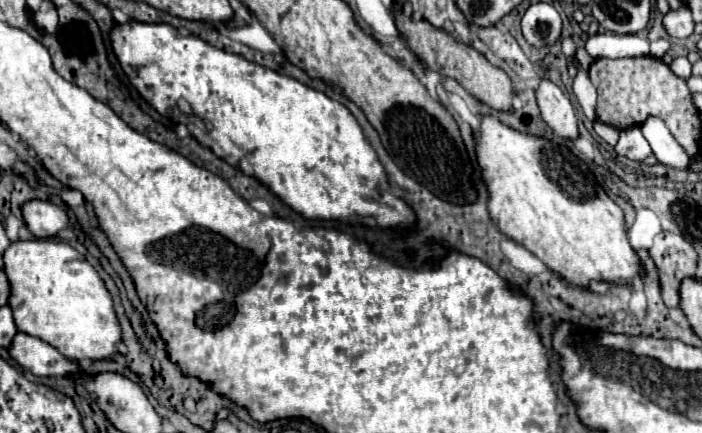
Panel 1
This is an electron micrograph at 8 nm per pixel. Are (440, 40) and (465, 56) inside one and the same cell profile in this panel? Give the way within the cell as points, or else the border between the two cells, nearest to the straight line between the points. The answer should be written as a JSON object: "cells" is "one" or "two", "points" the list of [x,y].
{"cells":"one","points":[[450,49]]}

